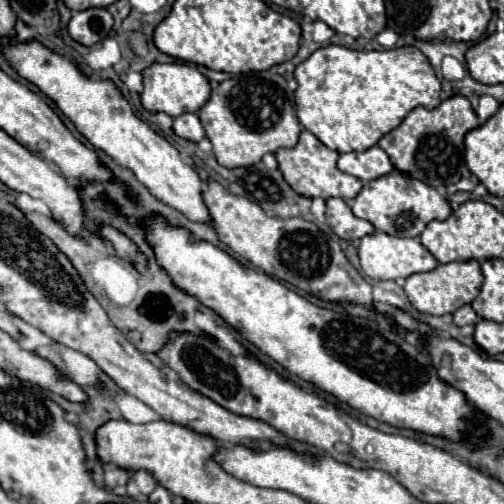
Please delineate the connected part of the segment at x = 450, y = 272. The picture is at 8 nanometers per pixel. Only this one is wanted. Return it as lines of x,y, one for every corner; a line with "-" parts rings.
471,259
471,261
437,265
433,271
427,271
427,273
415,273
415,275
405,279
403,289
405,289
409,303
417,311
421,311
425,315
445,315
445,313
453,313
461,305
471,303
477,297
481,283
483,283
481,267
475,259

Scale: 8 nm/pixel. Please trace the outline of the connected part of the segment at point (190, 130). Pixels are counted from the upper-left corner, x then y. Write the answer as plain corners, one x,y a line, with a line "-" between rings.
183,113
179,117
173,119
173,131
181,137
181,139
187,139
187,141
201,141
205,137
205,129
199,121
199,117
195,113

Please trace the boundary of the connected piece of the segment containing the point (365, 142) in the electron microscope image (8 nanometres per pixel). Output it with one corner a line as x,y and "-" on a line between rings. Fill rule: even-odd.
327,45
317,49
309,59
297,65
295,81
299,83
295,91
297,119
299,123
311,131
321,143
337,153
349,151
365,151
377,141
393,131
415,107
423,105
433,109
441,103
441,83
435,77
435,71
427,57
417,47
397,47
385,51
355,51
341,45

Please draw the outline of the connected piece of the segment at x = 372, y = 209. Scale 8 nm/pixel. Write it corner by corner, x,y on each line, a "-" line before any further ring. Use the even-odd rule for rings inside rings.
393,171
379,179
373,179
363,185
361,193
355,197
353,215
369,221
377,231
397,237
417,237
425,225
433,219
447,219
451,215
451,207
443,195
439,195
433,187
413,179
401,171

